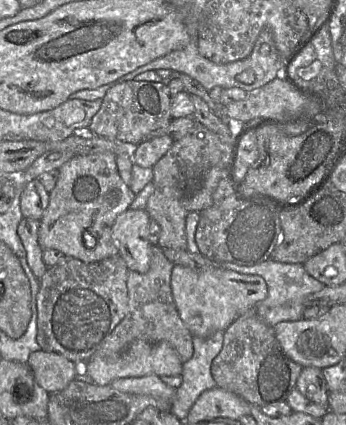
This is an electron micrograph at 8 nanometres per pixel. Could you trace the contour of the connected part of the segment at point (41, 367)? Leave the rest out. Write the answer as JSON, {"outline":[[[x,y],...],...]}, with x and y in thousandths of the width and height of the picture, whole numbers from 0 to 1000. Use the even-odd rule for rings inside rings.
{"outline":[[[124,824],[92,828],[78,859],[104,899],[142,927],[185,918],[223,878],[251,878],[249,852],[214,854],[173,833]]]}

